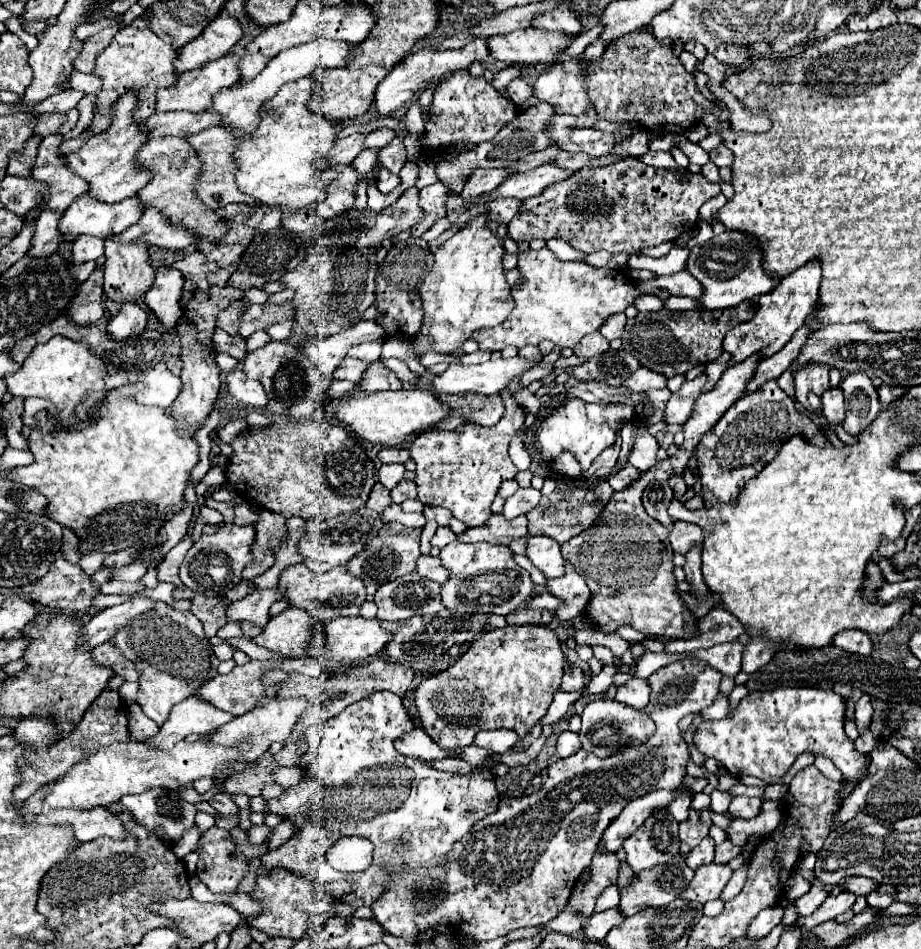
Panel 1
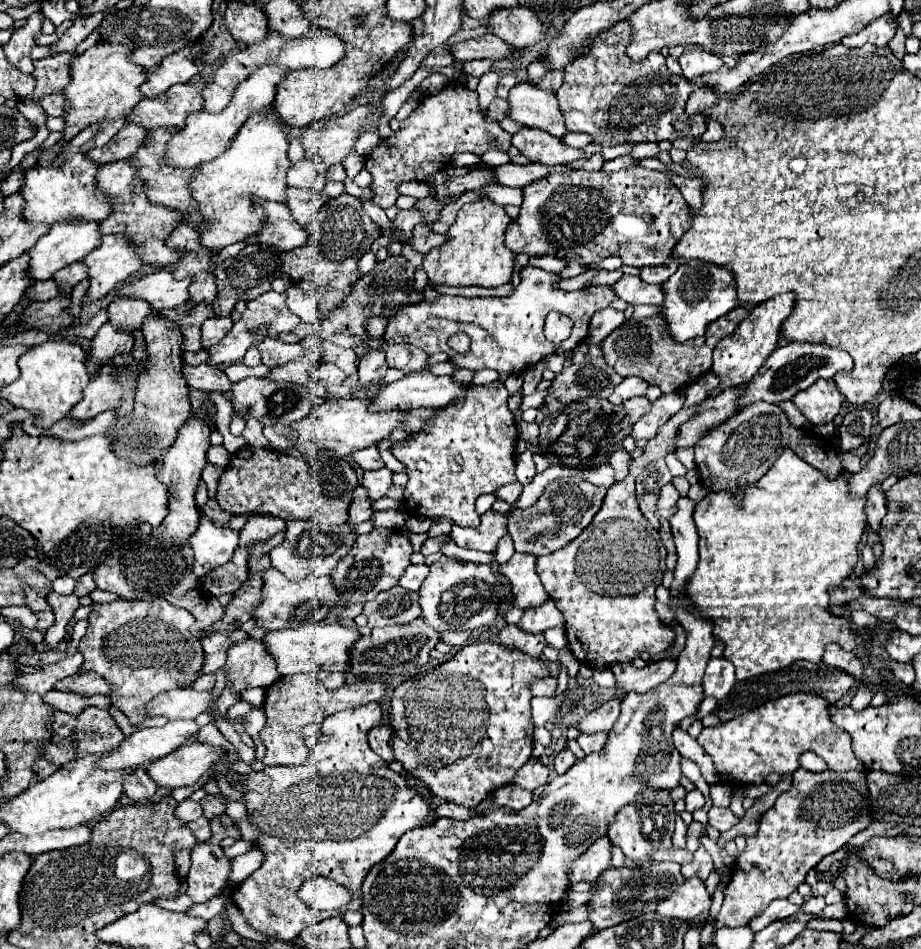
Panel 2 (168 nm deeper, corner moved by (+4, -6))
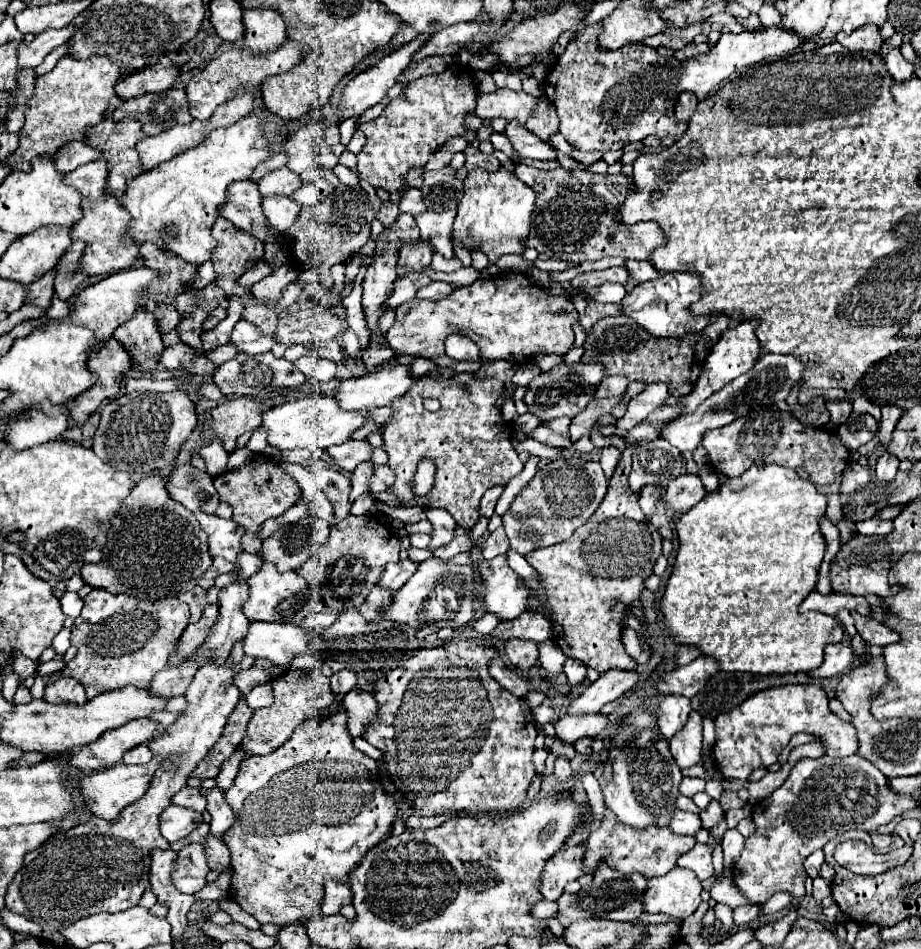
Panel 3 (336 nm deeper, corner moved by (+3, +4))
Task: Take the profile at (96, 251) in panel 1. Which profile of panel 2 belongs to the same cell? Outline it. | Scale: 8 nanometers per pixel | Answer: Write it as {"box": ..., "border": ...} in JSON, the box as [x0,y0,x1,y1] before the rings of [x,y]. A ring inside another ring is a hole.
{"box":[54,262,88,298],"border":[[[82,262],[70,264],[70,266],[66,266],[66,268],[62,268],[62,270],[58,270],[54,274],[54,282],[60,288],[60,296],[68,296],[68,298],[70,298],[74,286],[78,282],[86,280],[86,278],[88,278],[88,270],[84,270],[84,264]]]}

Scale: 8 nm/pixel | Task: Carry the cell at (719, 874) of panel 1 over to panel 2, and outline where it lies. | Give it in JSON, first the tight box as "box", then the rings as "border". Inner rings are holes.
{"box":[656,878,710,920],"border":[[[698,878],[686,880],[682,886],[678,886],[666,900],[662,900],[656,908],[656,912],[662,918],[676,918],[676,920],[688,920],[692,916],[698,916],[700,912],[710,910],[710,894]]]}

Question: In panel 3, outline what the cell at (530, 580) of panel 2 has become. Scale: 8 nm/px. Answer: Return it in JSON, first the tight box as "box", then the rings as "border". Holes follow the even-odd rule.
{"box":[479,554,529,620],"border":[[[507,554],[483,560],[479,564],[479,574],[485,582],[483,602],[487,612],[495,612],[501,620],[511,620],[527,610],[529,588],[509,566]]]}

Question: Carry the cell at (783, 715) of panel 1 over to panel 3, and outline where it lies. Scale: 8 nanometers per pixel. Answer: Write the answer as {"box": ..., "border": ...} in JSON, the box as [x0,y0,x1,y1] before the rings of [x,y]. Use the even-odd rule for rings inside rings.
{"box":[715,684,857,780],"border":[[[791,684],[761,690],[753,698],[747,698],[741,706],[715,718],[715,766],[723,772],[725,778],[745,780],[755,768],[767,768],[775,764],[781,750],[797,732],[807,732],[815,736],[823,744],[827,756],[845,758],[857,752],[855,726],[851,722],[837,718],[829,710],[829,700],[823,688]]]}

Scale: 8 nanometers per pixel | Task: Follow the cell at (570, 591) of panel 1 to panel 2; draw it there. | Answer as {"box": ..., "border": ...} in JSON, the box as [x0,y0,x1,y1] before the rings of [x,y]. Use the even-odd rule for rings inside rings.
{"box":[516,600,564,634],"border":[[[546,600],[536,610],[524,612],[522,620],[516,626],[524,632],[540,634],[540,632],[544,632],[546,628],[552,628],[552,626],[562,628],[562,622],[564,622],[564,618],[560,618],[560,610],[556,610],[556,604],[552,600]]]}

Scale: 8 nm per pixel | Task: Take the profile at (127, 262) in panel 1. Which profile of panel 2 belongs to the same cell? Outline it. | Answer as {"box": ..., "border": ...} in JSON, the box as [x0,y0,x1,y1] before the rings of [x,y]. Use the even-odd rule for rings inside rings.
{"box":[108,300,154,332],"border":[[[116,300],[108,306],[108,318],[112,326],[124,332],[136,332],[142,330],[142,324],[148,316],[154,314],[154,308],[148,302],[142,300]]]}

